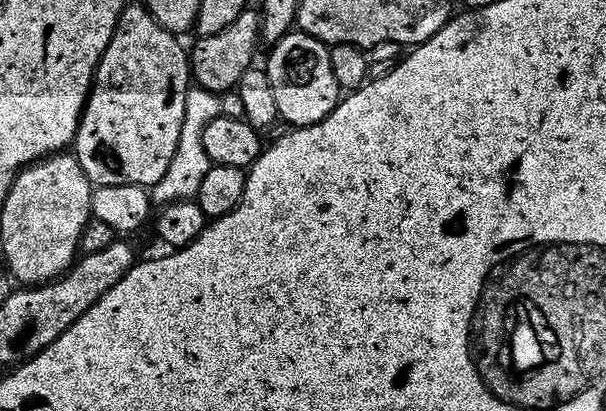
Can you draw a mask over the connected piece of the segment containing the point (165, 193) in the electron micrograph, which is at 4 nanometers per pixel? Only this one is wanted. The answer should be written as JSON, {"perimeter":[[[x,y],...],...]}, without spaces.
{"perimeter":[[[195,85],[189,86],[186,93],[186,113],[182,113],[182,133],[178,133],[178,149],[174,149],[174,157],[170,157],[170,166],[166,173],[162,173],[162,181],[150,188],[153,204],[165,205],[195,200],[198,188],[202,186],[206,173],[212,168],[210,157],[206,155],[206,148],[202,145],[202,133],[205,132],[206,125],[210,125],[210,121],[214,121],[214,117],[221,114],[220,95],[217,92]]]}

